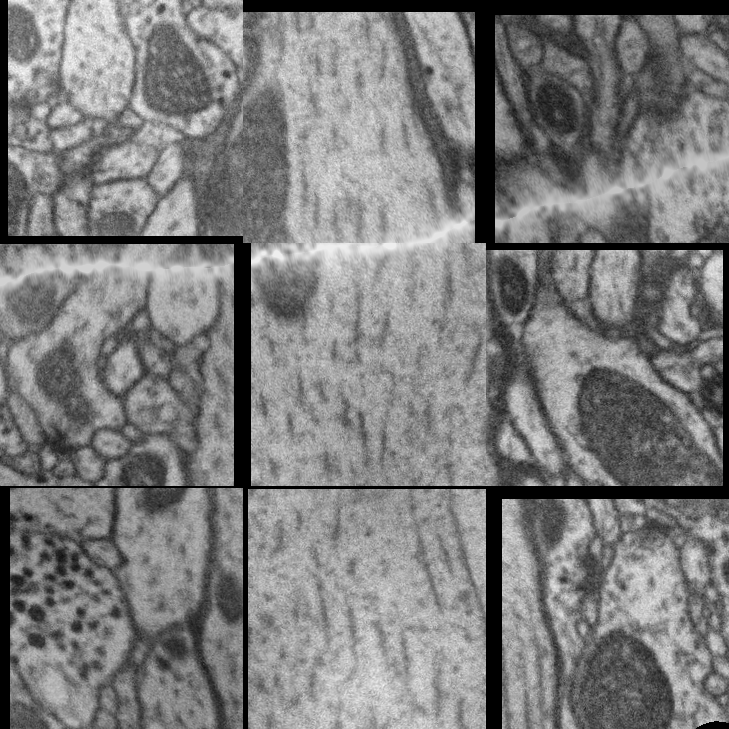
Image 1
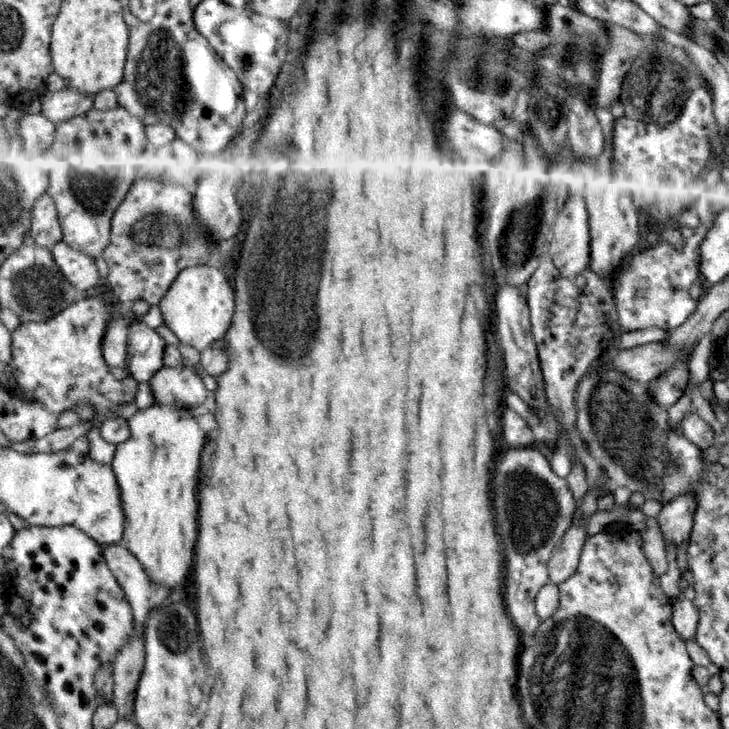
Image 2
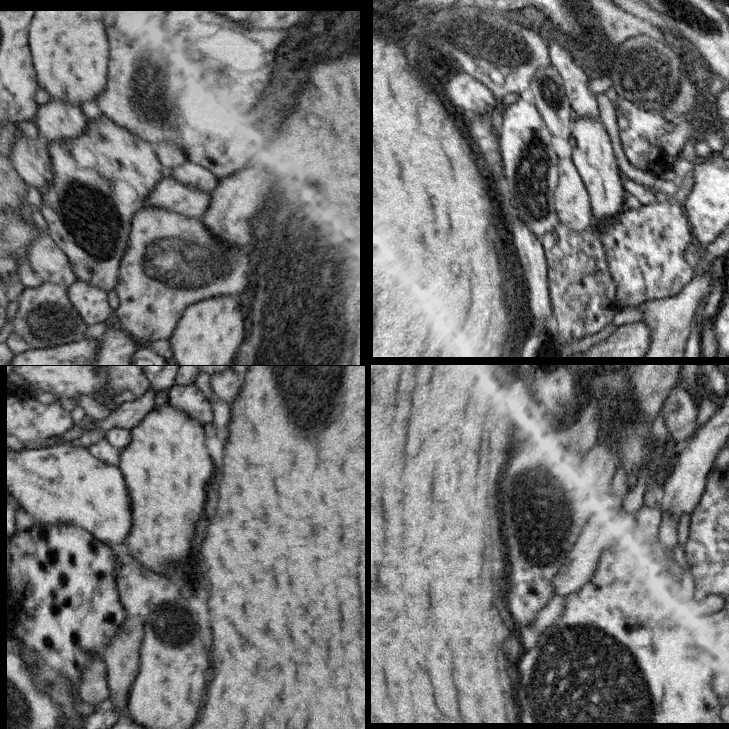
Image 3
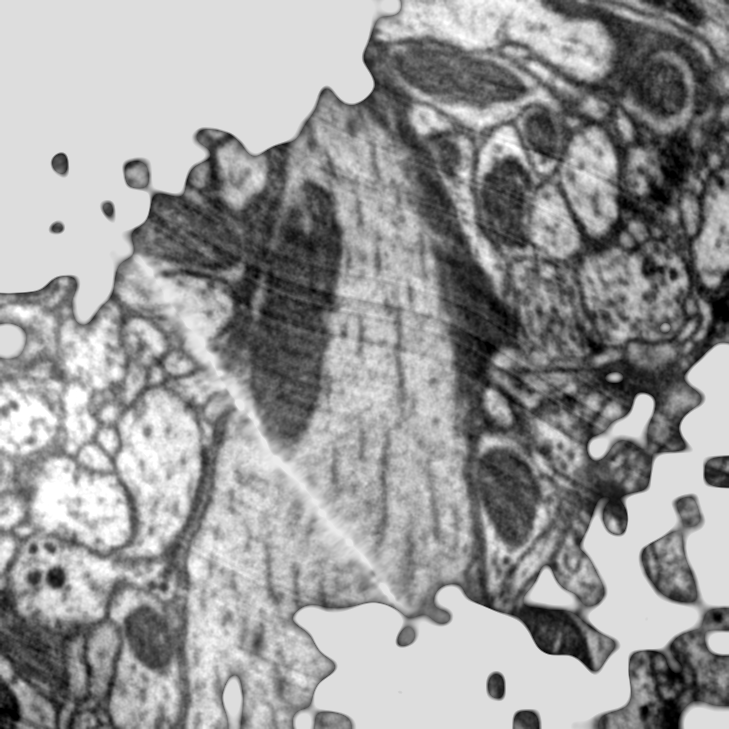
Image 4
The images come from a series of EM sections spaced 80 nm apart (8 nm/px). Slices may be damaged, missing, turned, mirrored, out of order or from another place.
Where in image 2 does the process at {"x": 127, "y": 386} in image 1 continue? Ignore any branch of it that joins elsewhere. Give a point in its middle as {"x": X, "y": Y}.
{"x": 146, "y": 349}

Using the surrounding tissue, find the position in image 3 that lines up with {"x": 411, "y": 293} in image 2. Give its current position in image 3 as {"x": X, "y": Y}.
{"x": 443, "y": 252}

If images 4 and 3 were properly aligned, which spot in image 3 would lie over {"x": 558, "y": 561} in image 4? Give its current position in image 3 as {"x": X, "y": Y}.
{"x": 594, "y": 579}

